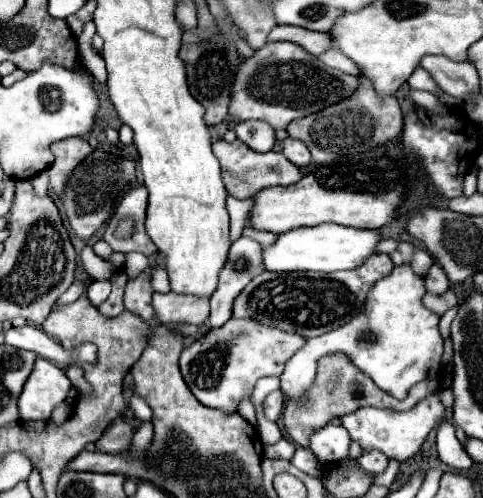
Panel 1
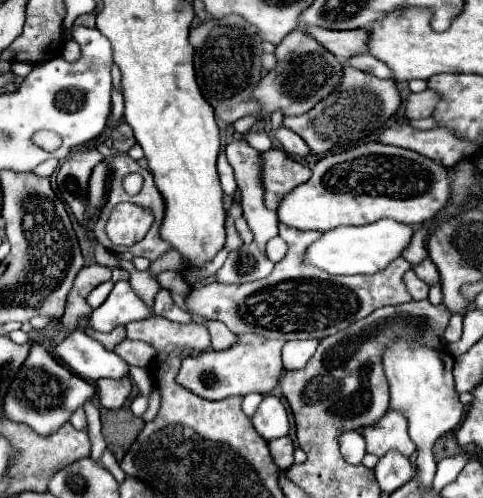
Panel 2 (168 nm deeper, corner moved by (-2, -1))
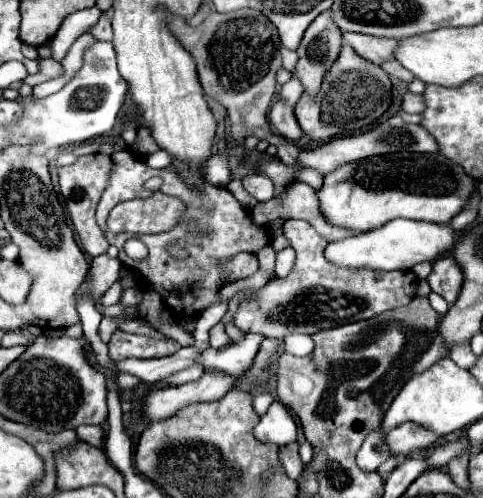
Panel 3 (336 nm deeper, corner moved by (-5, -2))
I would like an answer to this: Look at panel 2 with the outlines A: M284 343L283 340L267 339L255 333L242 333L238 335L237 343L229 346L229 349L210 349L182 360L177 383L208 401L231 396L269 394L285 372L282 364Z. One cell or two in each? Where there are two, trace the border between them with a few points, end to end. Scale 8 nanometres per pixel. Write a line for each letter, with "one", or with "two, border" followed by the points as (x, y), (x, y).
A: one

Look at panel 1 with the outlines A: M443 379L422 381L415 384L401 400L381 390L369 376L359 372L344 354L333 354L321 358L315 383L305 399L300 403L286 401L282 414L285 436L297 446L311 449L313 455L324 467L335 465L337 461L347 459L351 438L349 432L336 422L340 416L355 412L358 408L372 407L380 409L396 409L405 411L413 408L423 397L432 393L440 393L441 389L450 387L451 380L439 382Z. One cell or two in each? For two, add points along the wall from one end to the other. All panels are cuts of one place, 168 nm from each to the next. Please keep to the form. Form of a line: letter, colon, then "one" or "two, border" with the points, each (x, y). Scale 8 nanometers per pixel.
A: two, border (335, 421), (330, 421), (319, 427), (309, 437), (308, 447)

